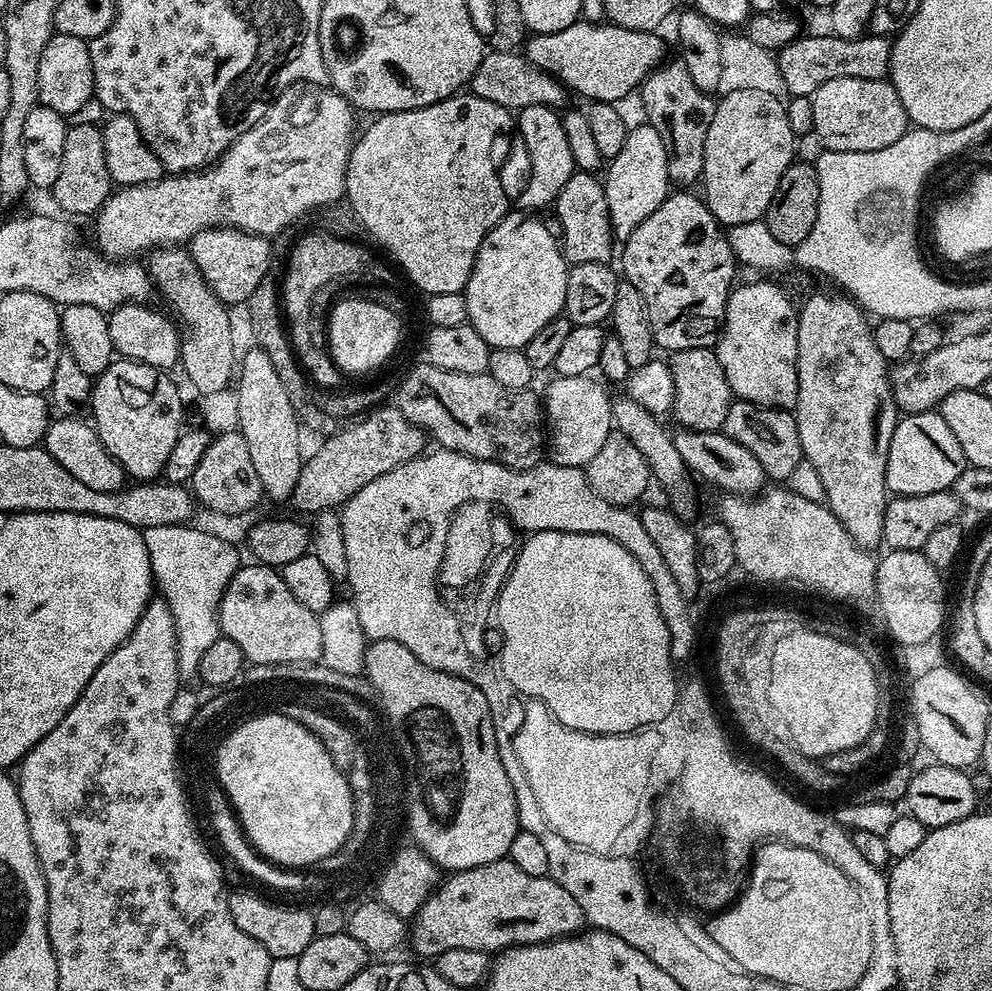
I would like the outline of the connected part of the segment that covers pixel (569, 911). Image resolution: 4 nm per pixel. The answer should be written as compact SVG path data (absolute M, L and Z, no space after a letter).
M505 858L474 866L470 870L454 872L441 879L423 906L411 917L410 944L412 940L413 950L428 958L442 954L442 950L478 950L495 954L503 952L505 948L558 940L561 936L570 936L581 931L585 924L582 906L574 902L567 890L562 890L558 881L552 880L549 875L526 874L518 870L512 860Z

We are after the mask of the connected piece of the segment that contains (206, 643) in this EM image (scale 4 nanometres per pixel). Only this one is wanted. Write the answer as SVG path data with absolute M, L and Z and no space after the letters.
M171 524L170 526L154 526L143 529L146 550L152 563L152 579L159 595L170 606L170 614L174 614L176 627L176 649L178 650L178 666L181 677L195 677L200 670L200 659L207 648L220 637L218 622L218 606L222 602L222 594L234 578L238 567L236 548L227 544L220 536L211 536L200 528L192 528L188 524Z

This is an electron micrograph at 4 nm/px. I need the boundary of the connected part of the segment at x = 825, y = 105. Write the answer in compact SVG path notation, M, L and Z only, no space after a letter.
M834 78L813 92L811 98L814 106L812 127L829 152L886 150L886 146L894 146L910 127L902 98L898 98L898 90L894 90L888 78Z

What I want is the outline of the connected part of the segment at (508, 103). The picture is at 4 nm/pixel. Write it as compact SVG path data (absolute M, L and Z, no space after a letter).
M489 51L482 58L478 70L474 70L470 81L471 95L486 98L486 102L498 102L498 106L509 110L519 110L526 106L544 104L547 108L563 109L570 97L569 89L565 88L555 76L543 72L538 66L528 61L527 55L519 51Z

